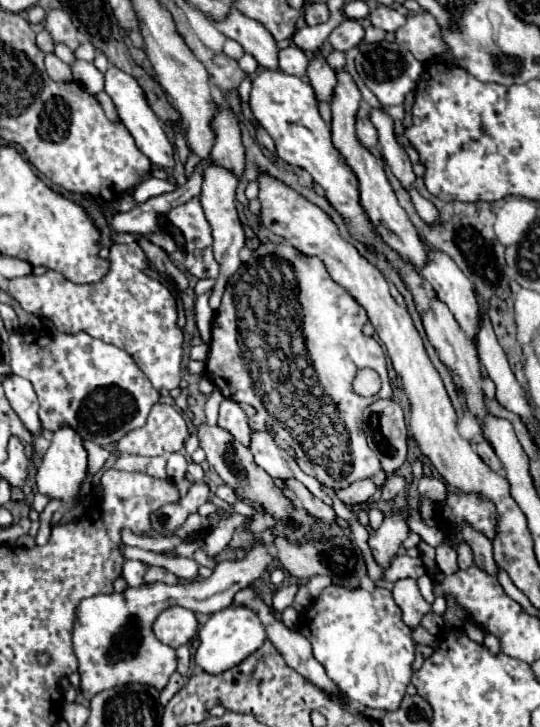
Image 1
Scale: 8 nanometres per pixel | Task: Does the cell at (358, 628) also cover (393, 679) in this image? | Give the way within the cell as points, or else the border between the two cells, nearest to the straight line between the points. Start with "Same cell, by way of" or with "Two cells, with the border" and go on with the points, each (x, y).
Same cell, by way of (388, 667)

